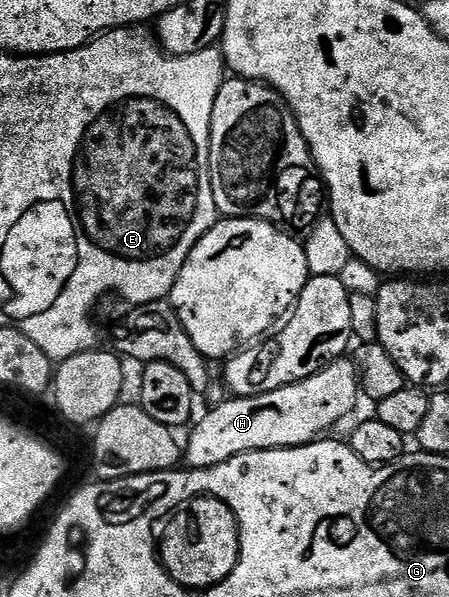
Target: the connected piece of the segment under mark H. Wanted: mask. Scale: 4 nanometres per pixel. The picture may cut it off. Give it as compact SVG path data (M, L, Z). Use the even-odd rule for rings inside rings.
M341 357L318 373L282 389L245 399L228 397L225 403L206 412L204 420L189 433L188 447L186 443L182 451L183 462L192 469L213 467L242 453L276 451L280 447L301 447L303 443L314 443L355 409L356 398L361 398L361 395L355 362Z

